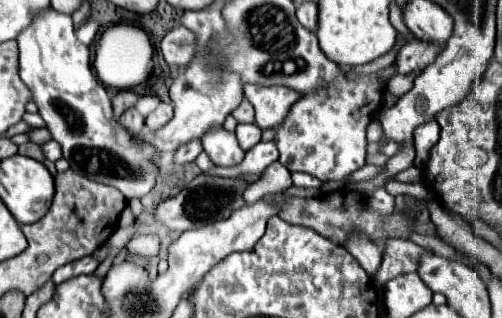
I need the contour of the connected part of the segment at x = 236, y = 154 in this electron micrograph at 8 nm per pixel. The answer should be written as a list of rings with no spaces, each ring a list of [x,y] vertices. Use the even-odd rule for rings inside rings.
[[[223,128],[211,130],[211,134],[207,134],[207,138],[203,138],[201,142],[203,142],[203,150],[209,154],[215,166],[237,166],[245,158],[245,152],[239,148],[235,134]]]

